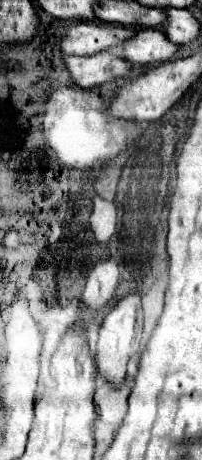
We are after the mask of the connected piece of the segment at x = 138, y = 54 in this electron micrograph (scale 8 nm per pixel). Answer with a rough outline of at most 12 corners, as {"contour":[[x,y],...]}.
{"contour":[[139,29],[123,43],[135,65],[171,59],[179,47],[159,29]]}

